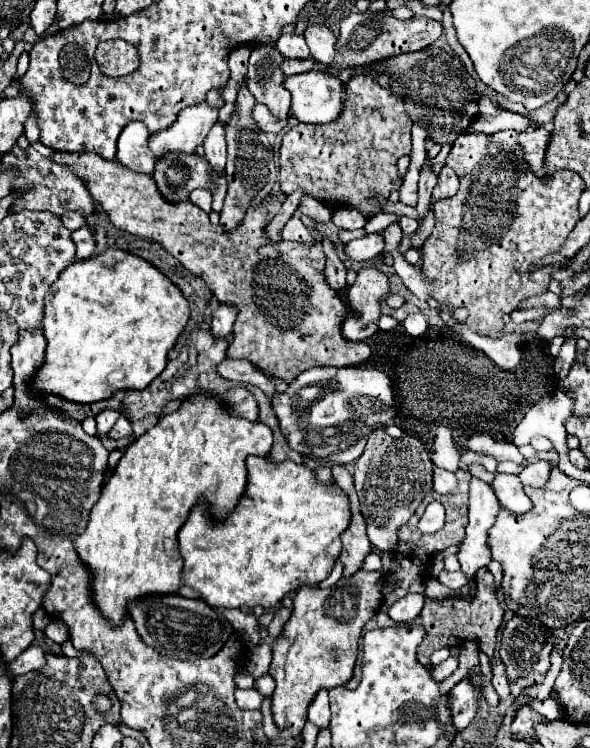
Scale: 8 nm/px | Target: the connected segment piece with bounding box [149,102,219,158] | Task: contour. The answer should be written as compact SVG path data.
M207 102L181 110L175 124L149 138L149 148L155 158L161 158L167 152L193 154L217 122L217 112L219 108L213 108Z

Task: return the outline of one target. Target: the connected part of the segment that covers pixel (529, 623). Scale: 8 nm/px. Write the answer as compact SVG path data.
M513 616L505 624L503 638L501 638L501 644L499 644L499 654L501 654L501 660L507 666L511 694L515 698L519 698L527 686L531 686L531 684L545 678L545 674L547 674L547 670L551 666L551 662L549 662L551 650L553 650L553 634L541 622L521 618L521 616Z

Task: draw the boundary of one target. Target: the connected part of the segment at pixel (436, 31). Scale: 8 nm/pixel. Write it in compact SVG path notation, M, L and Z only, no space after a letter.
M389 12L349 14L341 22L341 32L339 32L337 44L335 44L335 54L339 54L339 58L335 58L335 62L331 62L331 66L323 66L323 70L327 74L343 76L351 68L369 66L373 62L387 60L391 56L423 50L429 44L433 44L441 34L443 34L441 22L423 18L423 16L413 16L411 20L397 20Z

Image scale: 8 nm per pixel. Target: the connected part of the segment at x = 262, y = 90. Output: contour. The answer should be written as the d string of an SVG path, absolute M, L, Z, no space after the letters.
M257 46L249 58L247 88L257 102L265 104L277 120L289 118L291 96L283 88L283 72L279 70L283 56L275 46Z

